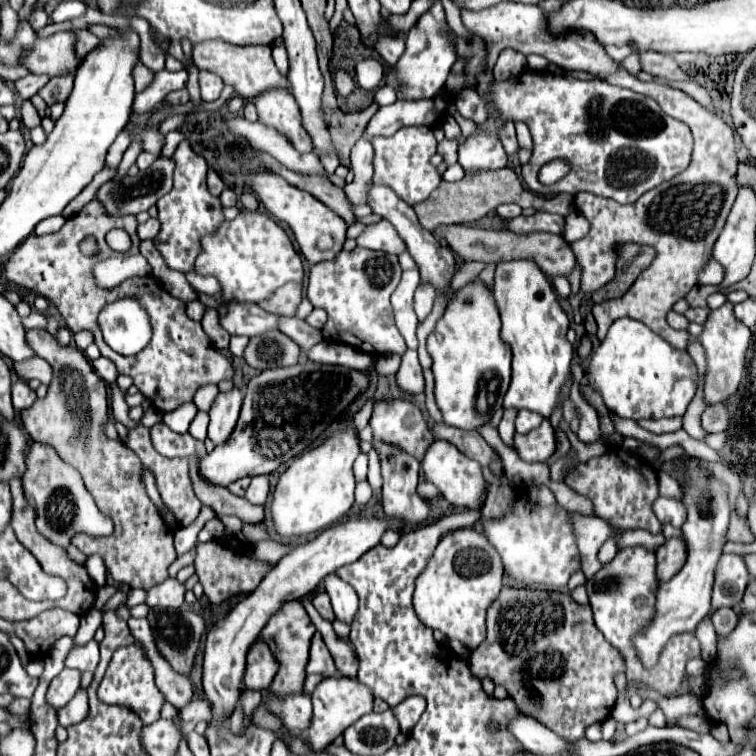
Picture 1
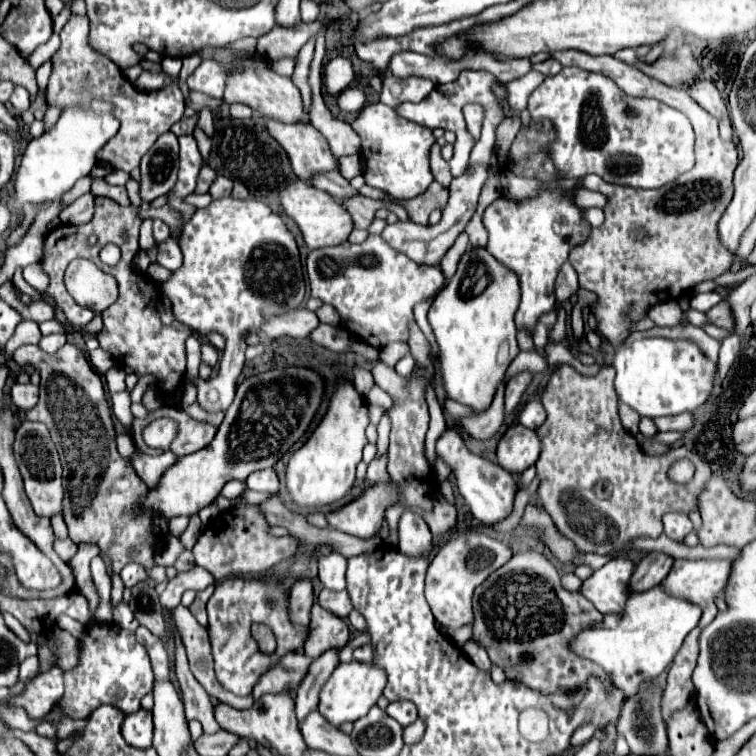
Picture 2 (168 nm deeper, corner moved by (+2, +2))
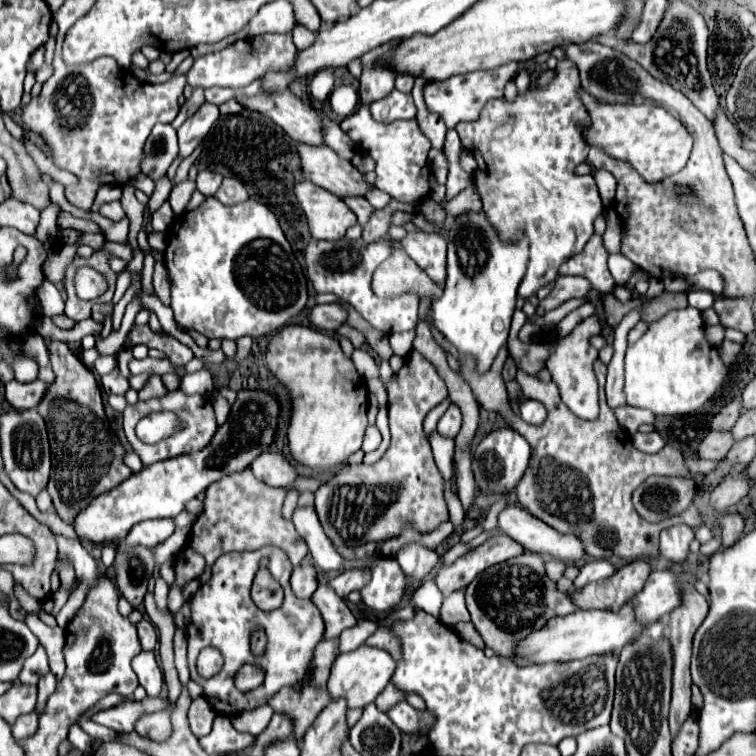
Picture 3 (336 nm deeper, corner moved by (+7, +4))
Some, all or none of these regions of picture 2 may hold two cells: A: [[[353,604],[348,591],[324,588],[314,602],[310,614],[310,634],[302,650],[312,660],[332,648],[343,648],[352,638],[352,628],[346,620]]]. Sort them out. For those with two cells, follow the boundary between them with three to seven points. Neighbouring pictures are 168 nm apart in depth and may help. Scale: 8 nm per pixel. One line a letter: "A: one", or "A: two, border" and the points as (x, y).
A: two, border (316, 602), (331, 610), (345, 619)

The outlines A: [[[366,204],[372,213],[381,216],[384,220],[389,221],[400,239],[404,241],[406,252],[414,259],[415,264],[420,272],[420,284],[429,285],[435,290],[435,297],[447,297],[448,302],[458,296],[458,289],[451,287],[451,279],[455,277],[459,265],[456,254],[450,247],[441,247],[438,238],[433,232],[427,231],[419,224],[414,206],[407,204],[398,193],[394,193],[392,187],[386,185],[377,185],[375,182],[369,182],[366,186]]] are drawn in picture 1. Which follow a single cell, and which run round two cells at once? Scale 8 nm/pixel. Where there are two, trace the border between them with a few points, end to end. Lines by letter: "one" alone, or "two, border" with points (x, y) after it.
A: one

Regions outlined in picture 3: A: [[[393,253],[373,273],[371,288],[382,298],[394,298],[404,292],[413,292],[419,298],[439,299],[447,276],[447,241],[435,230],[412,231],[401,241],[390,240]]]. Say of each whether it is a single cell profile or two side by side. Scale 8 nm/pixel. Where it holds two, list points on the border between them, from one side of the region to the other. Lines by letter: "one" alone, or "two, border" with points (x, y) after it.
A: two, border (399, 241), (399, 245), (411, 260), (436, 283), (442, 286)

